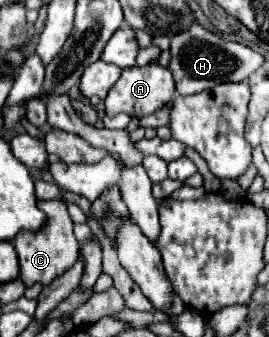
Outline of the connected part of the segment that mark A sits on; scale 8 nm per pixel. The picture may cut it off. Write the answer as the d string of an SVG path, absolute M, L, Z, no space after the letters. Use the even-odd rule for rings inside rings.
M132 66L132 68L124 68L120 80L112 86L112 90L108 92L104 104L106 104L106 114L108 116L116 116L120 112L132 116L132 118L142 118L142 116L150 116L156 110L164 108L166 104L170 104L170 100L174 98L176 88L174 88L174 80L170 76L170 72L166 72L164 66Z

